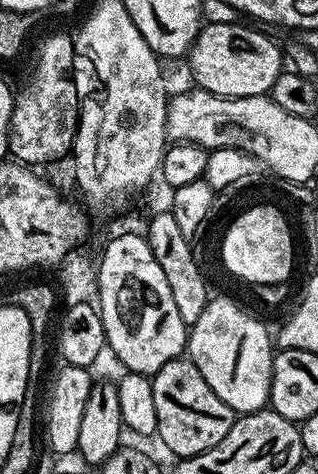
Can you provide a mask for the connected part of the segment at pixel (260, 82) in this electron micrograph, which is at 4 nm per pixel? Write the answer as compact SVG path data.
M244 22L235 24L205 23L196 36L192 51L186 57L186 63L192 67L192 76L196 79L197 89L209 92L215 96L263 96L271 93L274 82L285 67L280 57L280 48L264 32L256 28L247 28Z

